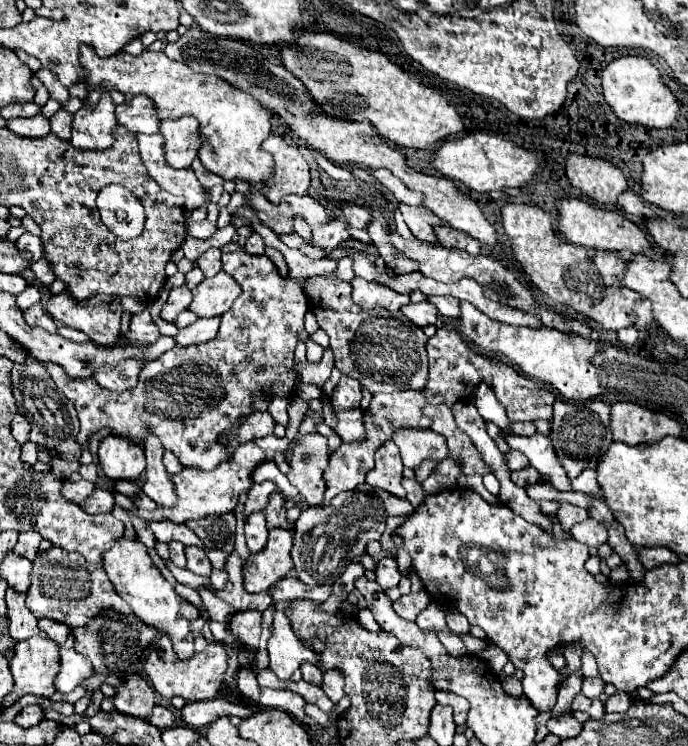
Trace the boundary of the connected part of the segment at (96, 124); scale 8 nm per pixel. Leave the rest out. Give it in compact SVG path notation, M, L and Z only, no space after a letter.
M107 93L95 109L81 107L73 117L71 143L77 149L109 149L115 141L115 103Z

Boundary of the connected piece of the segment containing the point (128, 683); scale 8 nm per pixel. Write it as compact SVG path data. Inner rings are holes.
M129 675L117 689L117 697L113 703L123 715L149 719L155 707L155 691L153 687L149 687L143 675Z

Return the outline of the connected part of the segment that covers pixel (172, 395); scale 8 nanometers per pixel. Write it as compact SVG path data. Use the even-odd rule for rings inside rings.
M243 249L223 255L223 271L227 271L241 285L243 293L233 303L233 307L221 317L221 327L217 337L213 341L199 345L175 347L163 353L159 359L149 361L141 369L139 381L133 389L123 393L111 393L101 389L95 379L69 379L65 371L55 363L43 363L55 385L77 407L77 417L81 421L81 431L77 435L77 441L81 445L87 445L89 435L101 427L109 427L113 433L133 441L141 441L145 439L145 435L157 435L163 447L173 451L185 467L201 467L205 471L211 471L227 459L227 449L217 443L219 433L231 429L237 417L249 415L253 411L251 407L253 393L269 393L269 395L295 393L299 375L293 367L293 353L299 341L297 333L303 329L303 315L307 313L307 297L303 289L293 279L281 279L277 267L267 255L249 255ZM139 423L149 423L149 427L145 427L145 435L131 433L137 431Z

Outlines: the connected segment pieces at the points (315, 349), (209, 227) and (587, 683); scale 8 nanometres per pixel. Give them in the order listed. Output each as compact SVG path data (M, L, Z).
M307 341L305 345L307 345L307 361L317 365L317 363L321 361L321 357L323 357L323 347L321 347L321 345L317 345L317 343L313 343L313 341Z
M207 219L205 221L199 221L199 223L189 223L187 225L187 233L191 235L191 237L197 237L197 239L207 239L207 237L211 237L213 233L217 231L217 225L215 223L209 223Z
M585 677L583 679L583 687L581 687L581 693L589 699L595 699L603 693L605 689L605 683L599 679L599 677Z

